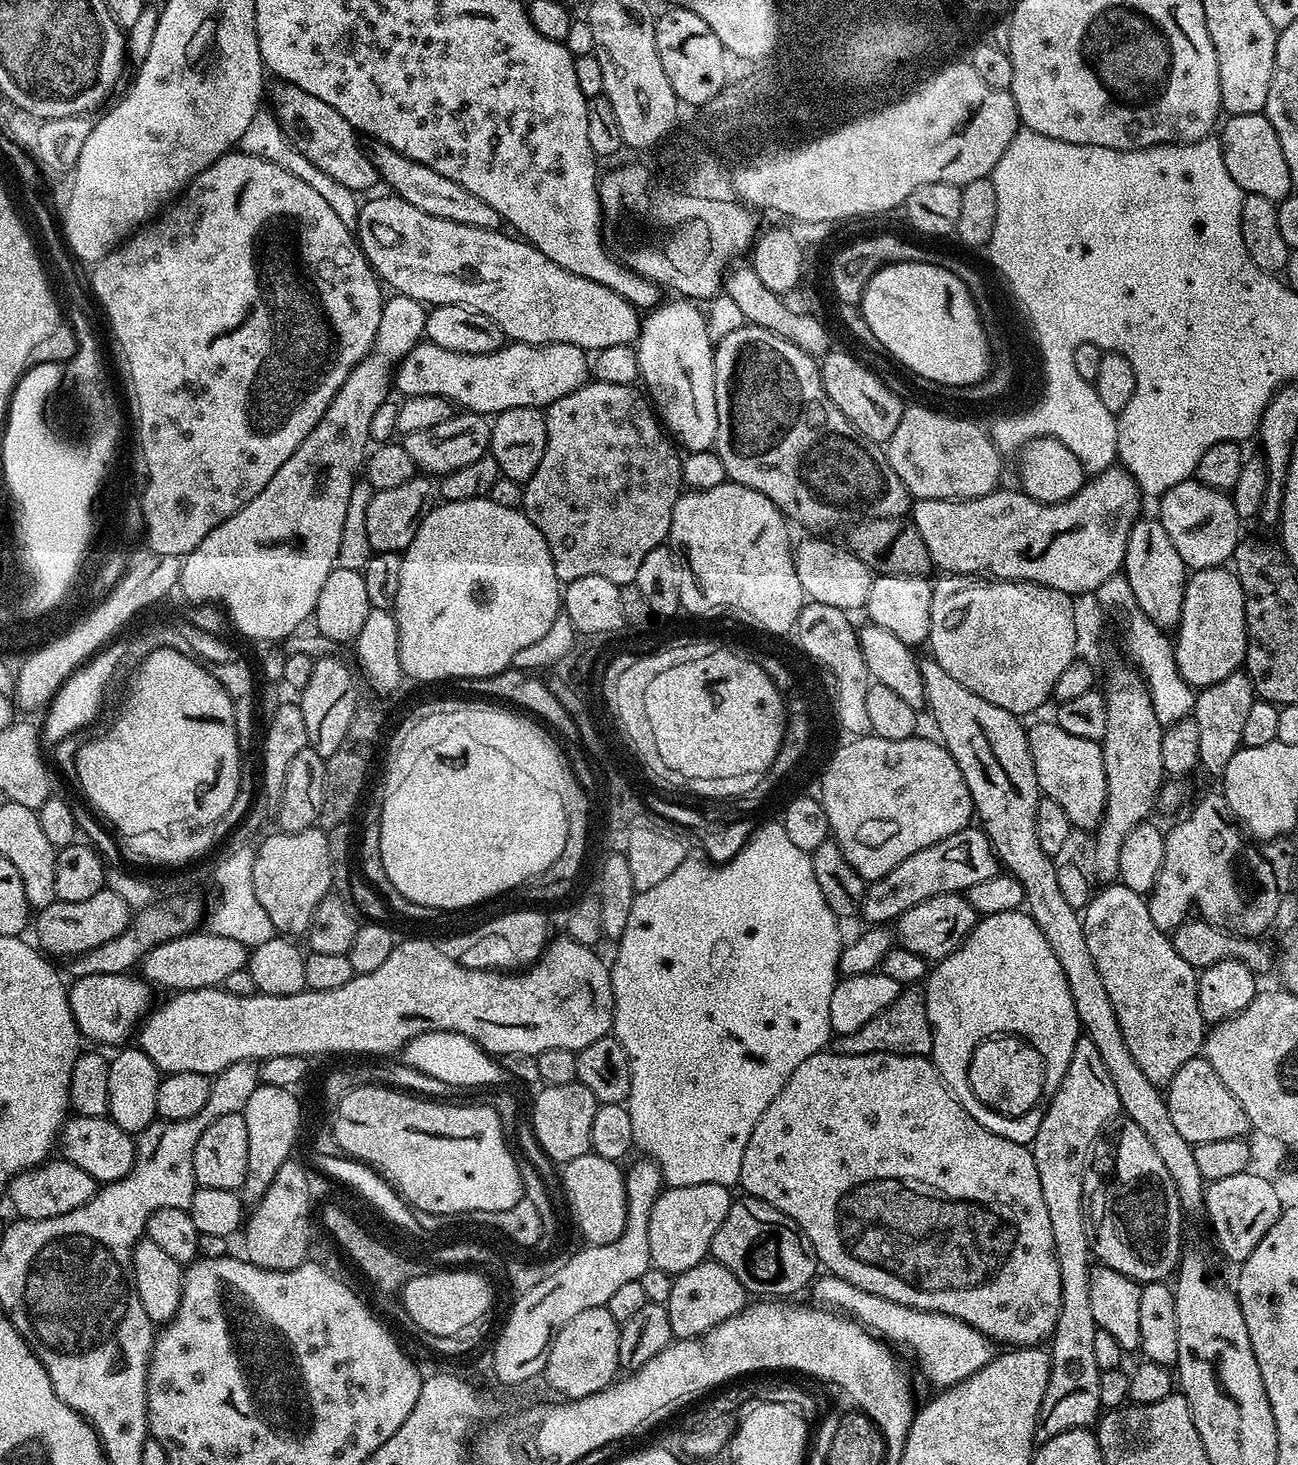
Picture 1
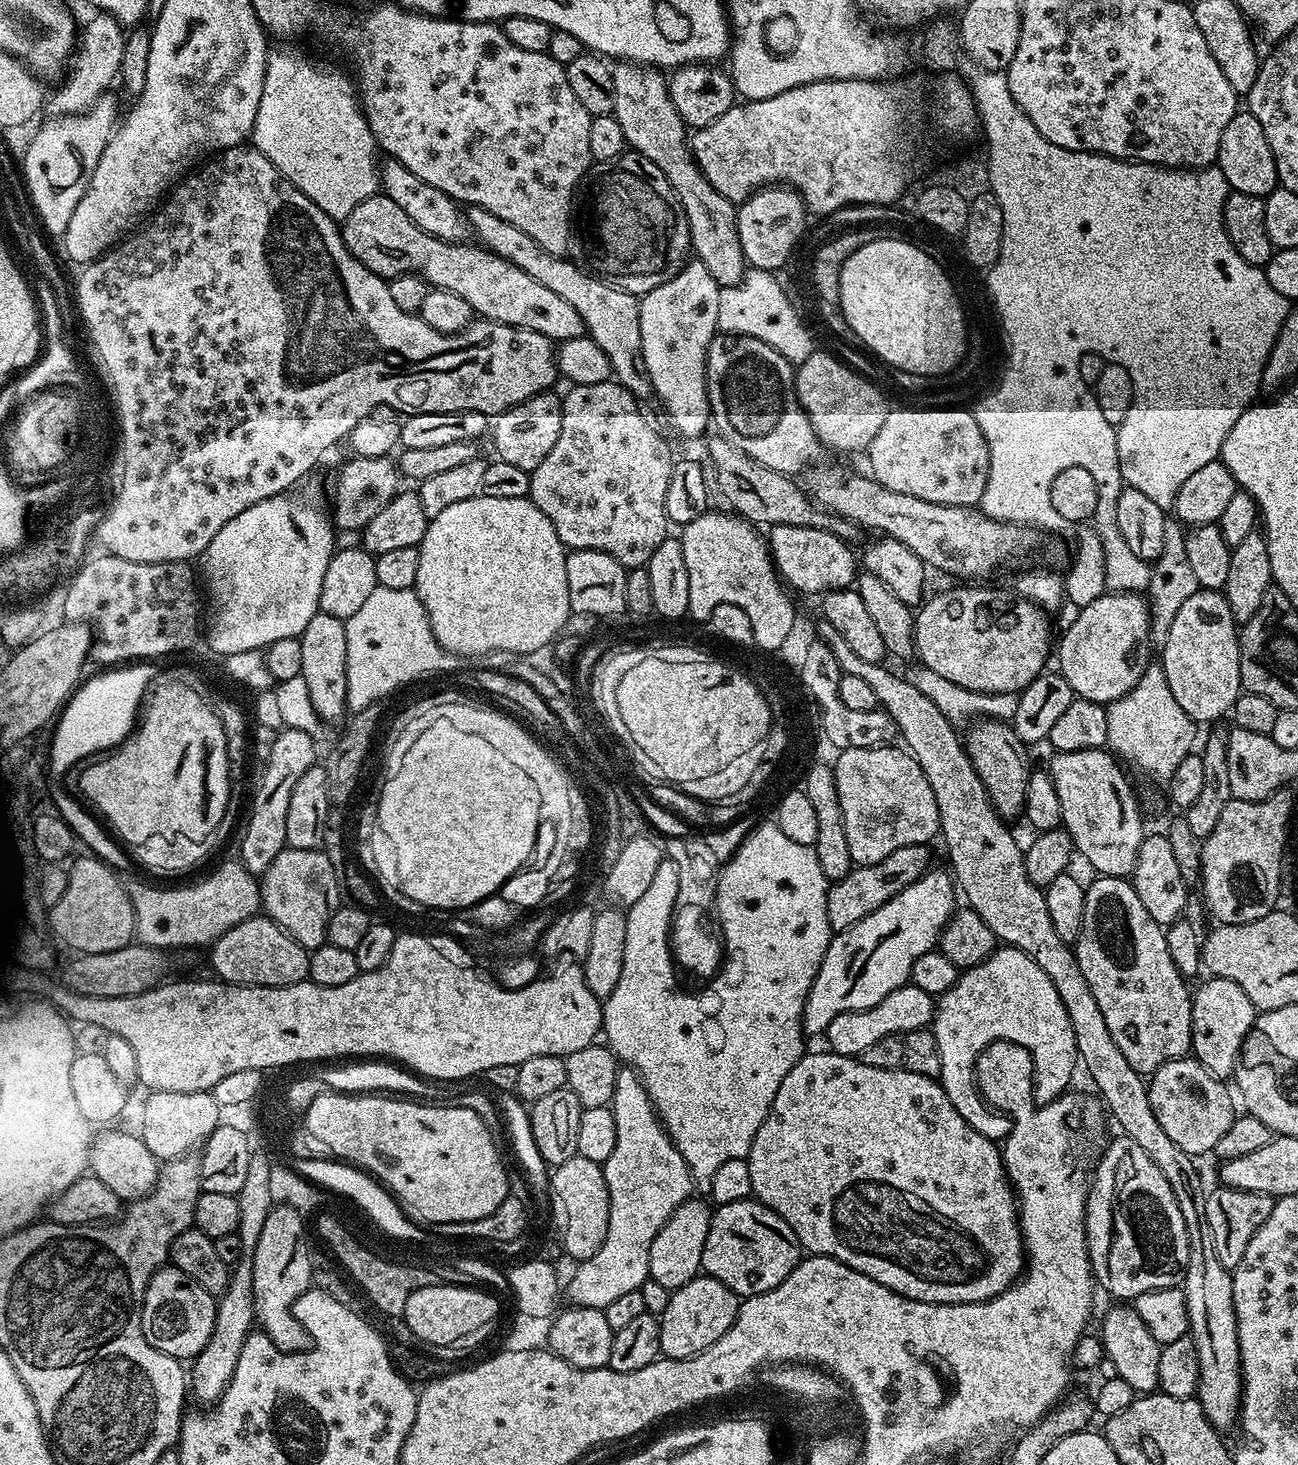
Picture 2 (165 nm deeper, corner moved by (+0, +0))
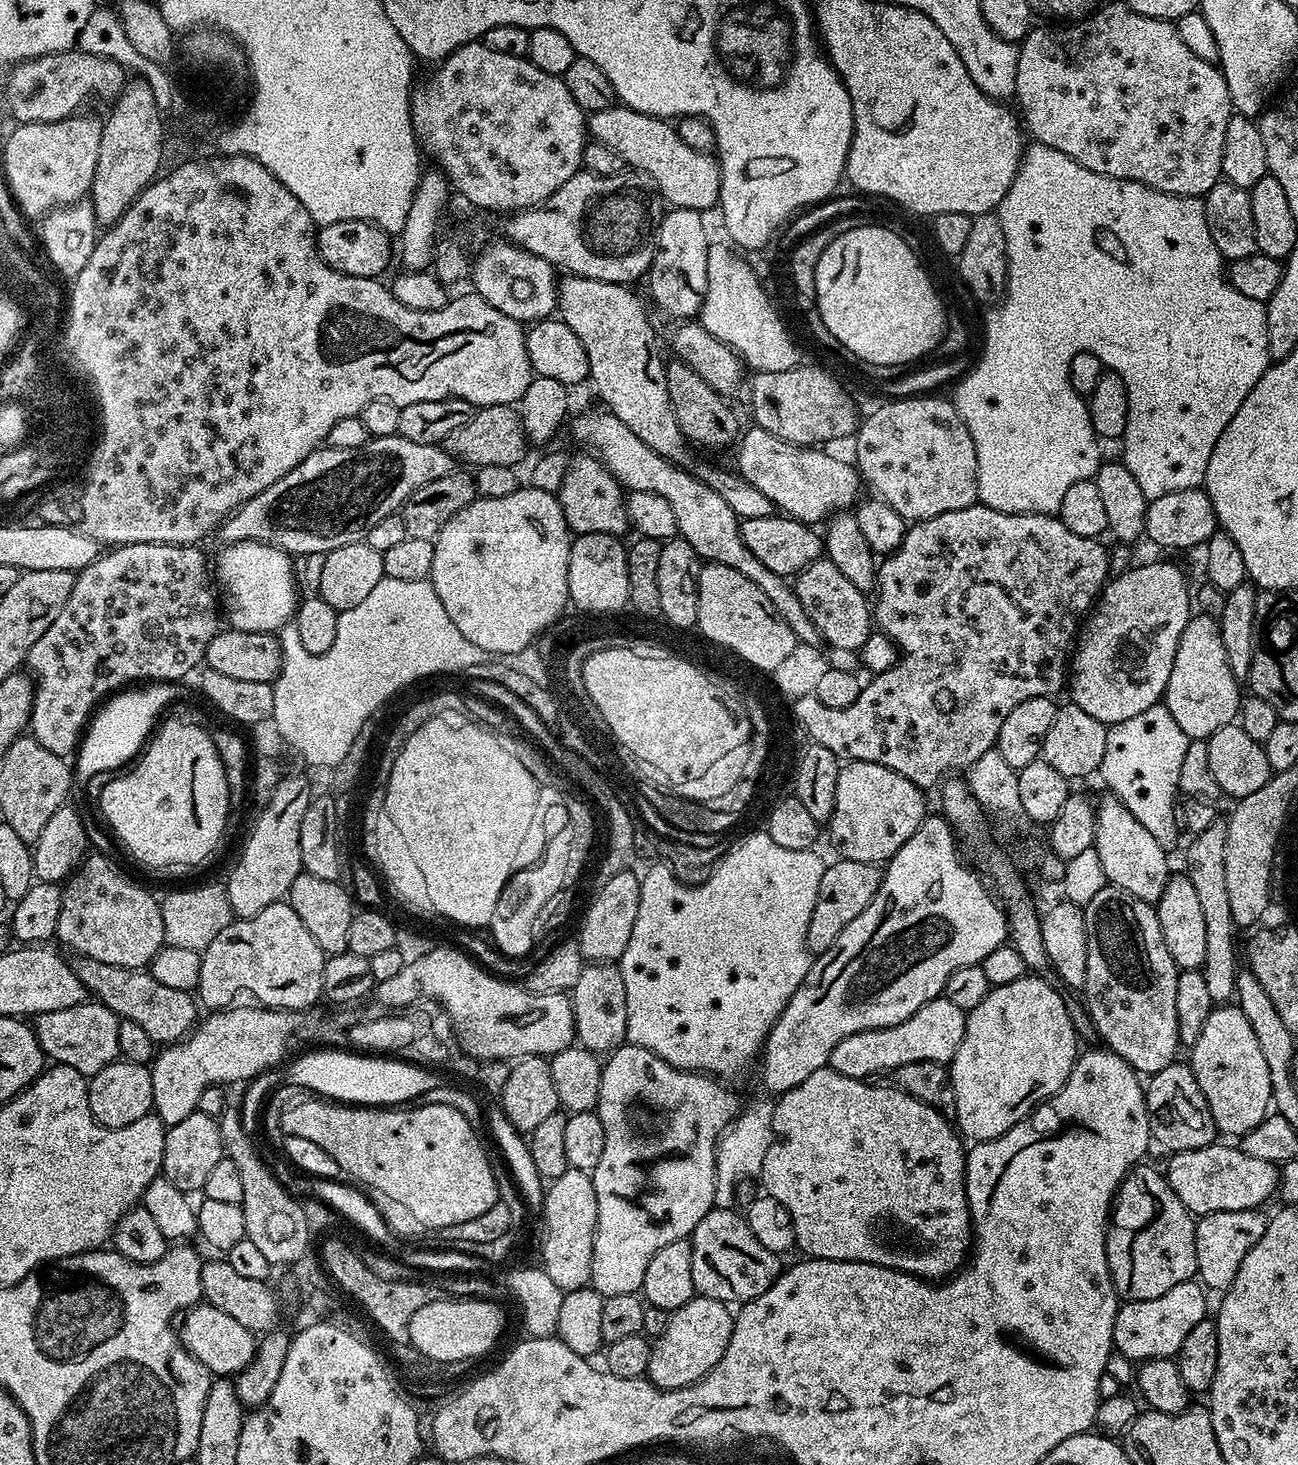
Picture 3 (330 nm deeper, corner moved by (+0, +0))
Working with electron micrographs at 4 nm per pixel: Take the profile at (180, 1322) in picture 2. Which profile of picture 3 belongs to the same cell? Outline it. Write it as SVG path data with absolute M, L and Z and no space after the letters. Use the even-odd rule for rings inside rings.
M201 1302L183 1313L178 1335L185 1350L198 1358L198 1362L202 1362L202 1366L206 1366L216 1378L235 1377L256 1357L258 1340L254 1333L230 1318L230 1314L222 1314L222 1310L207 1302Z

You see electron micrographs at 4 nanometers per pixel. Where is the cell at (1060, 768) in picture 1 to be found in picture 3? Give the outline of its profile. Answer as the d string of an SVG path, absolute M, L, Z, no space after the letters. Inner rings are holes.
M1108 794L1105 797L1104 801L1096 804L1094 856L1100 859L1097 860L1098 866L1104 871L1104 879L1111 887L1121 888L1126 894L1154 906L1158 902L1158 898L1162 898L1162 890L1166 890L1166 882L1170 875L1168 856L1164 853L1165 845L1158 838L1154 838L1154 834L1150 834L1150 830L1146 830L1146 826L1142 826L1142 822L1138 822L1138 818L1134 818L1134 814L1130 814L1130 810L1126 810L1126 806L1122 806L1122 802L1117 796Z

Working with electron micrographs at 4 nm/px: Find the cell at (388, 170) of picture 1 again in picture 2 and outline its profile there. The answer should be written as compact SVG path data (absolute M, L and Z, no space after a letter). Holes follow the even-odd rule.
M477 204L471 205L466 212L468 218L468 227L476 234L476 237L483 247L488 251L498 254L502 258L506 258L506 262L514 262L514 266L518 266L518 270L526 270L526 274L530 274L530 278L535 278L537 282L542 282L542 286L554 290L554 294L561 296L565 302L570 302L570 306L574 306L574 310L578 310L578 314L584 323L584 331L594 342L598 342L598 346L602 346L606 358L610 358L610 366L612 367L612 375L617 384L621 384L626 390L630 390L637 398L651 397L653 395L652 383L646 374L646 366L642 358L642 330L640 329L640 301L632 293L615 288L613 284L608 284L604 280L598 279L592 273L584 271L579 264L564 256L555 256L546 250L542 250L542 246L538 246L538 242L534 242L534 238L530 238L530 234L518 230L518 226L514 226L511 222L506 222L502 218L498 218L498 214L490 214L490 210L482 210L482 206Z

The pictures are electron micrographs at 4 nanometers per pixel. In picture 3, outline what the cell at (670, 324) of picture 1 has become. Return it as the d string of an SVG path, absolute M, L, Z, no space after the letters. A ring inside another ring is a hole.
M672 208L668 213L663 213L656 230L656 253L652 259L652 267L648 270L646 283L652 291L652 300L668 316L673 316L673 321L688 322L699 313L704 295L706 294L706 254L710 237L704 233L700 225L701 213L689 208Z

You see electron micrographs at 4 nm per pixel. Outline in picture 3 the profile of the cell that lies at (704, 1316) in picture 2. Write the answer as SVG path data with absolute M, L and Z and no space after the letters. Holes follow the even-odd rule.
M699 1294L693 1296L690 1302L686 1302L680 1308L675 1308L669 1315L666 1322L666 1330L662 1330L660 1336L652 1340L652 1349L650 1350L650 1366L646 1373L646 1378L656 1388L689 1388L694 1382L701 1380L706 1373L714 1370L726 1354L726 1346L730 1346L732 1337L732 1321L734 1312L729 1305L723 1304L721 1300L706 1298Z

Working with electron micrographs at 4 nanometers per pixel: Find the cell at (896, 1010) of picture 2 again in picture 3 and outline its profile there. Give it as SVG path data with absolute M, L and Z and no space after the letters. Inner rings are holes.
M942 994L927 1000L921 1008L914 1010L906 1022L898 1022L894 1026L862 1030L858 1034L850 1034L850 1038L842 1038L838 1046L834 1046L834 1054L830 1054L828 1067L838 1070L838 1074L850 1078L876 1078L879 1072L891 1073L898 1066L906 1066L906 1062L938 1062L951 1065L954 1054L958 1054L958 1046L962 1042L962 1034L966 1034L966 1014L950 1002Z

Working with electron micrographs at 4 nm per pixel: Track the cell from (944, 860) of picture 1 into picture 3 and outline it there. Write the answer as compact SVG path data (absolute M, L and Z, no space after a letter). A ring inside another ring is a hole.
M836 858L833 864L831 861L822 874L822 882L818 882L818 898L814 902L814 914L810 914L810 926L806 930L808 951L819 954L830 950L838 934L842 934L842 930L846 930L846 926L850 926L850 922L854 922L854 918L866 910L866 906L870 906L874 894L878 894L878 886L883 877L879 864L843 858Z

